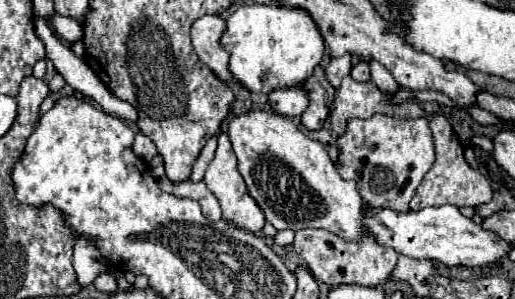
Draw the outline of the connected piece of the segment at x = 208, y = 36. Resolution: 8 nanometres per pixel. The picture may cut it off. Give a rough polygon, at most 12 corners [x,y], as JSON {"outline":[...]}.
{"outline":[[202,16],[192,26],[198,58],[224,82],[230,76],[230,54],[220,38],[226,22]]}

